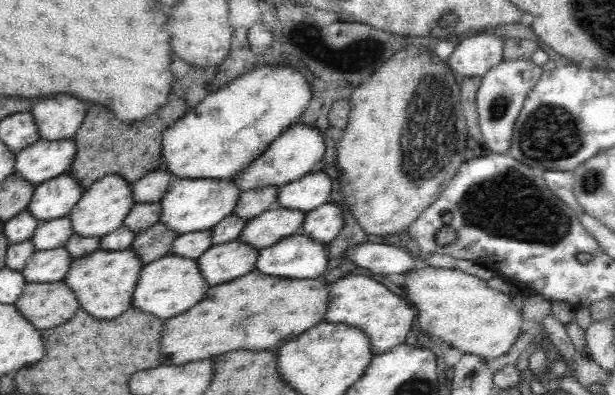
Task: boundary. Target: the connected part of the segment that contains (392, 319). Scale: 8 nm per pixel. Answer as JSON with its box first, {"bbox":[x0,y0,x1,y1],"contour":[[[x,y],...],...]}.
{"bbox":[324,275,415,356],"contour":[[[360,275],[344,277],[329,286],[324,321],[360,328],[370,340],[370,352],[373,356],[382,355],[393,347],[404,344],[406,335],[410,333],[415,311],[402,295],[394,294],[392,289],[384,287],[380,282]]]}

